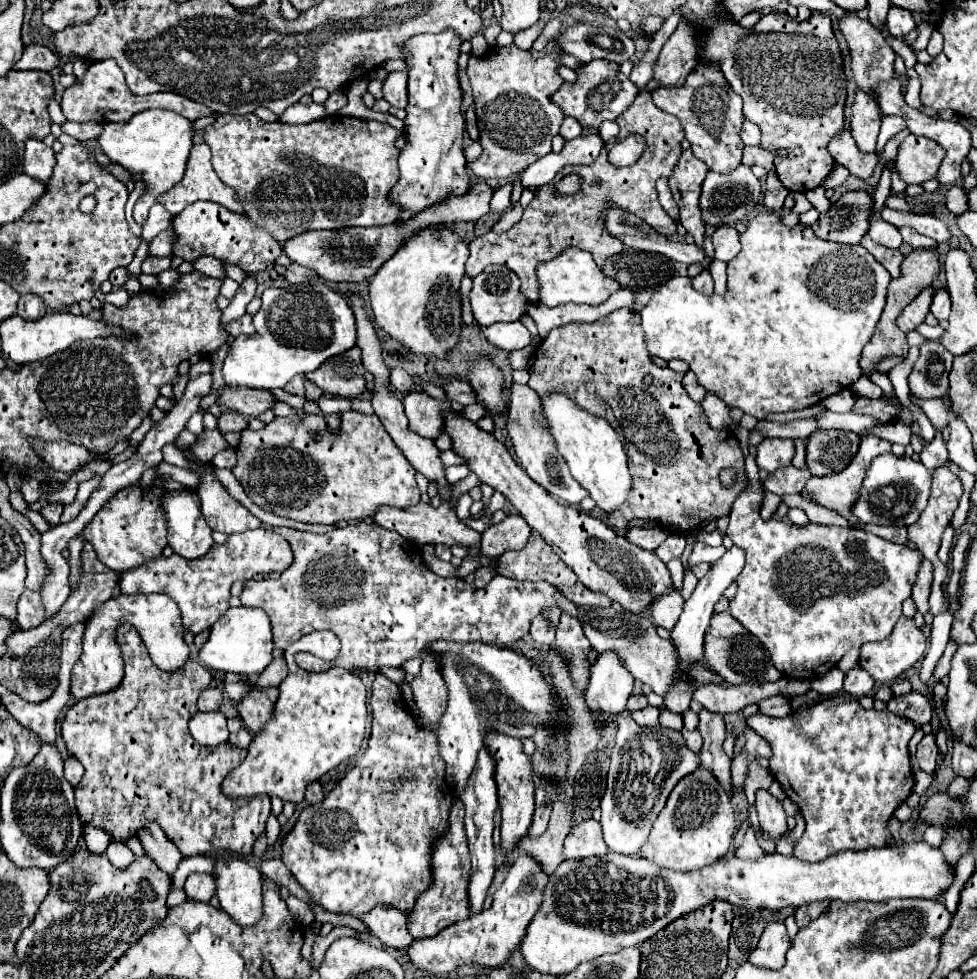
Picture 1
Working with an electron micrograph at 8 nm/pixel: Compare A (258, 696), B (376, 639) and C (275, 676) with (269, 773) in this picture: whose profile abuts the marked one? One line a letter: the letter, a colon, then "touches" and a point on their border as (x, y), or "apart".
A: touches (271, 713)
B: touches (299, 639)
C: touches (287, 671)

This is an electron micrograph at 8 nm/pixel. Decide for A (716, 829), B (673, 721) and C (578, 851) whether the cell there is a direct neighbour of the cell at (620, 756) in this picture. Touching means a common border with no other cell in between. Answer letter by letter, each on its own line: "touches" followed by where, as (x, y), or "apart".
A: touches (664, 806)
B: touches (669, 727)
C: touches (603, 837)

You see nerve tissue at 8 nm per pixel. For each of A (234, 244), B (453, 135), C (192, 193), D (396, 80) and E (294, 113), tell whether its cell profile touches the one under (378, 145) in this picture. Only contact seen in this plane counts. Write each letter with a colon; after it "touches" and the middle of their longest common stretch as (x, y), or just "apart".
A: touches (263, 229)
B: touches (394, 186)
C: touches (219, 177)
D: apart
E: touches (299, 123)

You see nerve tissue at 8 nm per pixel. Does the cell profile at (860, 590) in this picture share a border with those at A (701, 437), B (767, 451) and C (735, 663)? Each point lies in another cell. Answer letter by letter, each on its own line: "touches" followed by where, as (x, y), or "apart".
A: touches (744, 486)
B: touches (756, 463)
C: touches (759, 640)

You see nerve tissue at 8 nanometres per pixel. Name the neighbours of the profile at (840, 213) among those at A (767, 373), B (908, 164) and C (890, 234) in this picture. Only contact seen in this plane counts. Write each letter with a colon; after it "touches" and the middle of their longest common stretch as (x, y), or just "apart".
A: touches (837, 242)
B: apart
C: touches (870, 224)

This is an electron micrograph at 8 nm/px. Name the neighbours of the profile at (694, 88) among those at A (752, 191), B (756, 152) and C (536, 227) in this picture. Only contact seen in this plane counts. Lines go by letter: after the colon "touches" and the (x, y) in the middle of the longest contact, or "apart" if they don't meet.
A: touches (725, 172)
B: touches (741, 154)
C: touches (668, 113)

